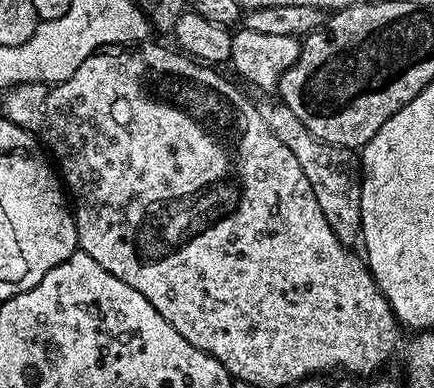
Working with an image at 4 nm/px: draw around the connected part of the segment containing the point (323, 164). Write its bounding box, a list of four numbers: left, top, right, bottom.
[256,98,361,246]

